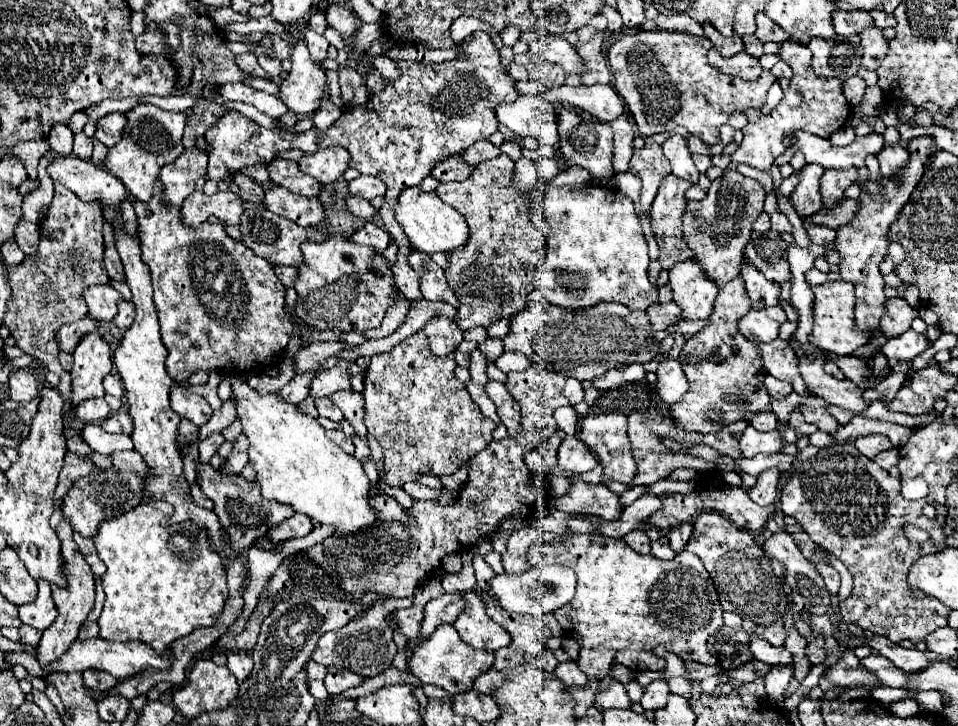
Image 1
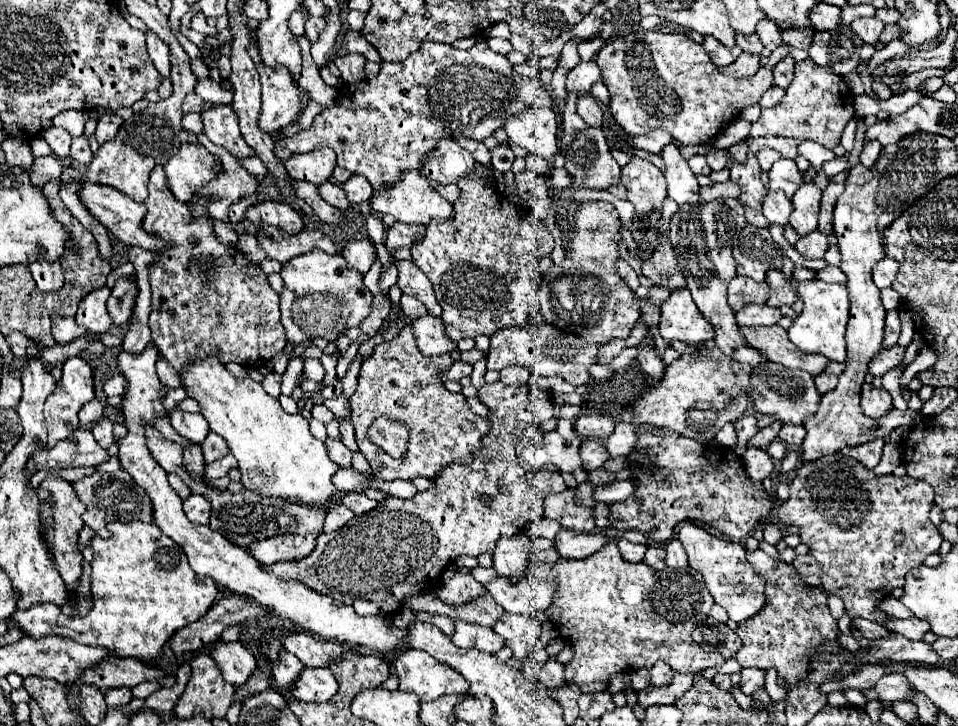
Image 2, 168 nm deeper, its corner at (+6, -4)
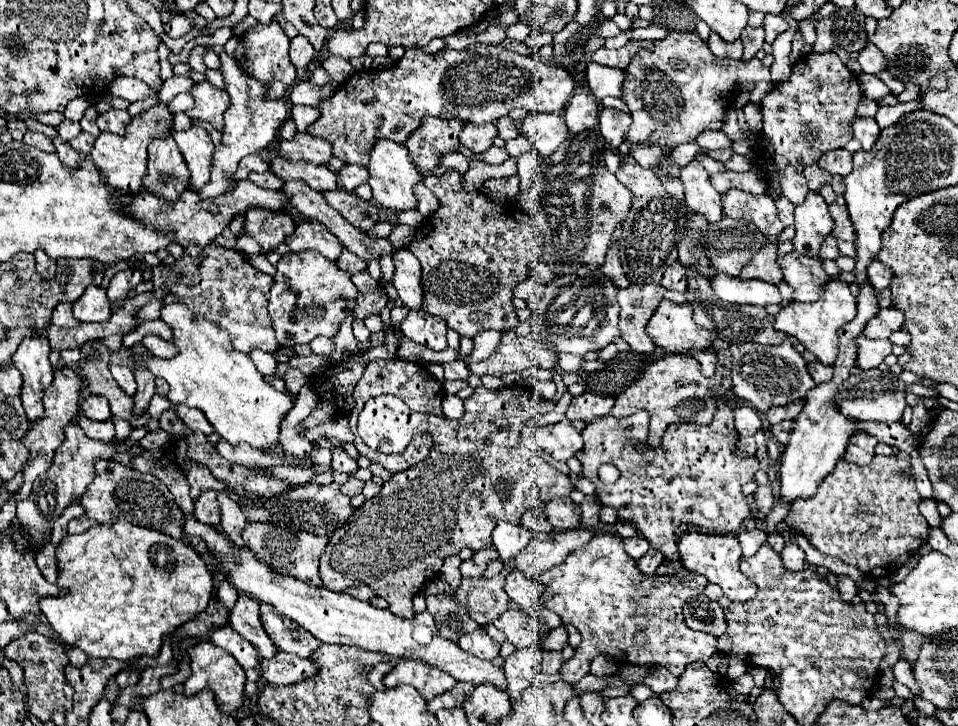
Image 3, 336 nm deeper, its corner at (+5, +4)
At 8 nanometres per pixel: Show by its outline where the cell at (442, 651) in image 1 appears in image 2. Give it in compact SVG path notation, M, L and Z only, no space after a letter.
M406 650L396 660L396 674L402 692L414 692L422 702L444 694L468 694L470 684L448 664L442 664L422 650Z

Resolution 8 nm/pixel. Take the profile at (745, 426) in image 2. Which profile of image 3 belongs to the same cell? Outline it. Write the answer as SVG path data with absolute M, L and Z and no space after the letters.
M741 406L735 410L735 426L741 436L755 436L763 428L763 422L753 408Z

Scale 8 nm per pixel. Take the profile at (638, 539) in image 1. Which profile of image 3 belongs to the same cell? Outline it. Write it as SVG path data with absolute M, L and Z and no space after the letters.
M633 536L633 538L625 538L625 552L629 556L633 556L633 560L639 560L641 556L645 556L645 552L649 550L649 542L643 536Z

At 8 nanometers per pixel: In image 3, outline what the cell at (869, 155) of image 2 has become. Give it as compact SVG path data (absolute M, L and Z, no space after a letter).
M855 116L855 120L851 120L851 132L853 132L853 138L857 138L863 144L863 150L871 150L881 128L877 126L875 118Z

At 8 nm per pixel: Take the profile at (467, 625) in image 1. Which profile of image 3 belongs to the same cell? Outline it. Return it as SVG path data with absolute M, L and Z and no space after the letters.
M479 628L477 632L461 636L459 646L465 652L469 652L469 654L473 654L477 658L485 658L485 660L497 658L499 656L499 648L501 648L501 644L495 642L495 640L491 640L483 628Z

